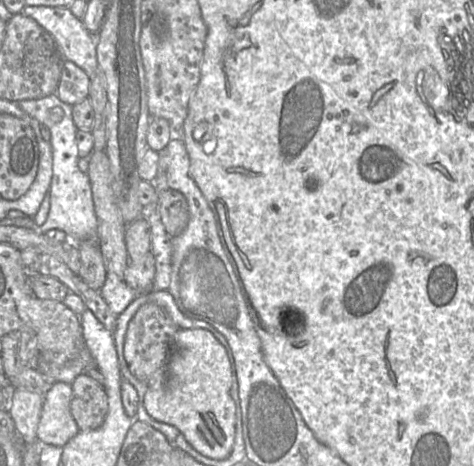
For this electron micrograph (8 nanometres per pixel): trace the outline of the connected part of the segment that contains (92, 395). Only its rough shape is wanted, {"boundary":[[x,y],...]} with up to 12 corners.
{"boundary":[[86,373],[71,387],[79,431],[100,427],[108,413],[104,388]]}

